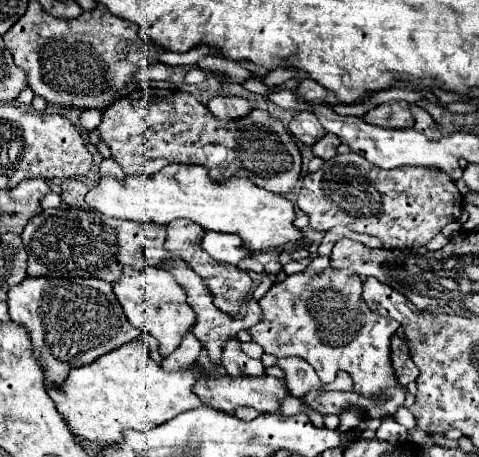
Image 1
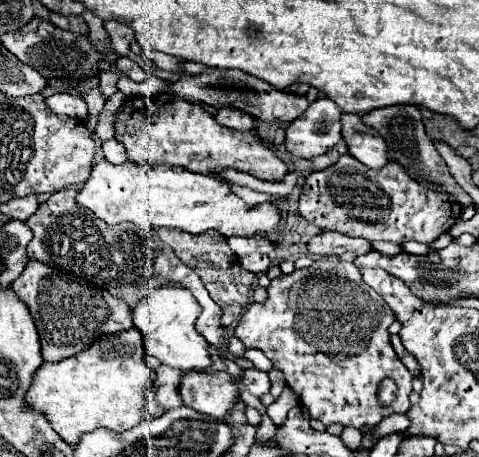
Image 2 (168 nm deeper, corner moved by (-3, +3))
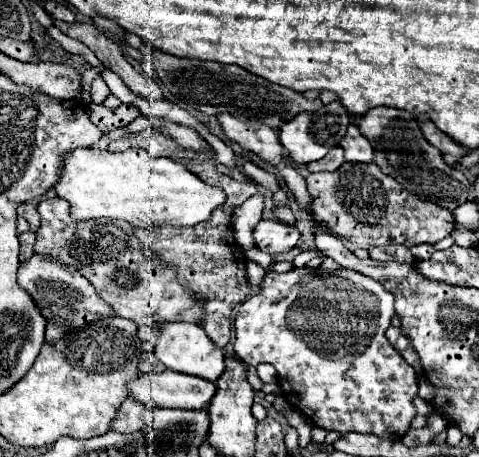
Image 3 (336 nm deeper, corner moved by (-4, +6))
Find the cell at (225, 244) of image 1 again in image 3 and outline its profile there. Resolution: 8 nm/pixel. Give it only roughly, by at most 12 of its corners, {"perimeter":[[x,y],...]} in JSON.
{"perimeter":[[261,221],[257,247],[277,255],[291,251],[299,231],[281,221]]}

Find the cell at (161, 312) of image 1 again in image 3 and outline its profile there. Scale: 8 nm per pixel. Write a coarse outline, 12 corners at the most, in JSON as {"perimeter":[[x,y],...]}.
{"perimeter":[[163,323],[155,357],[217,381],[225,353],[197,323]]}

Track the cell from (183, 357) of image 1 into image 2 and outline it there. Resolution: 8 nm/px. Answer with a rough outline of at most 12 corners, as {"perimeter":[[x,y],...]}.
{"perimeter":[[162,364],[148,400],[178,408],[182,370]]}

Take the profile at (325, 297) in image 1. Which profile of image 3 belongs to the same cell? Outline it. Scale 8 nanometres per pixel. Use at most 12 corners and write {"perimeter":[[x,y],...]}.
{"perimeter":[[267,273],[235,353],[325,431],[401,439],[417,377],[393,295]]}

